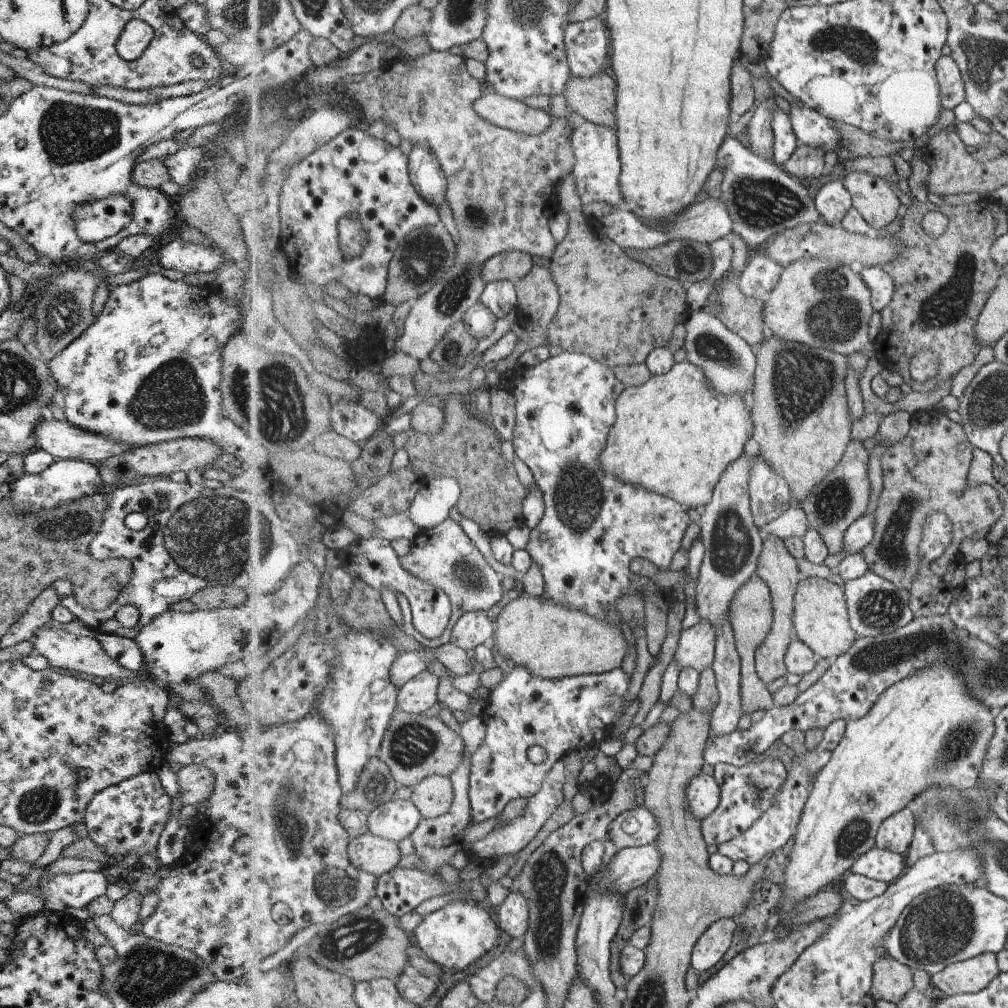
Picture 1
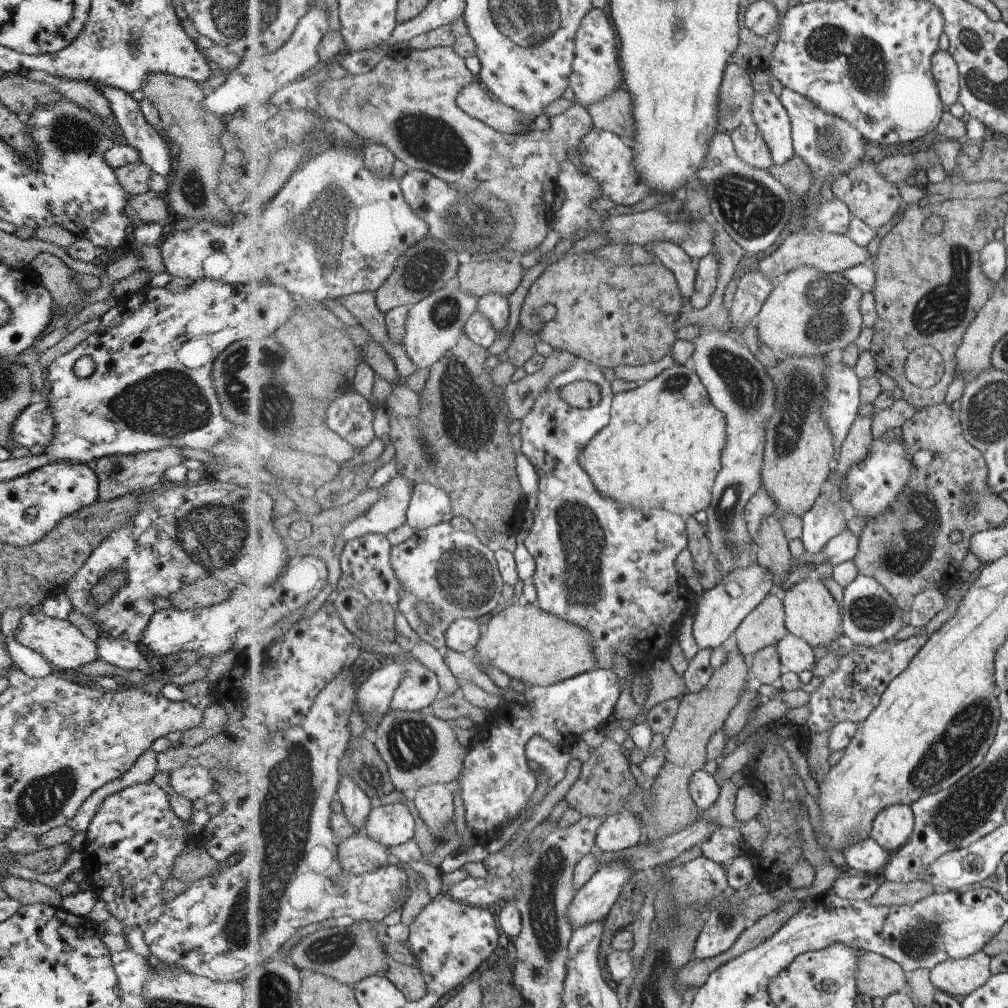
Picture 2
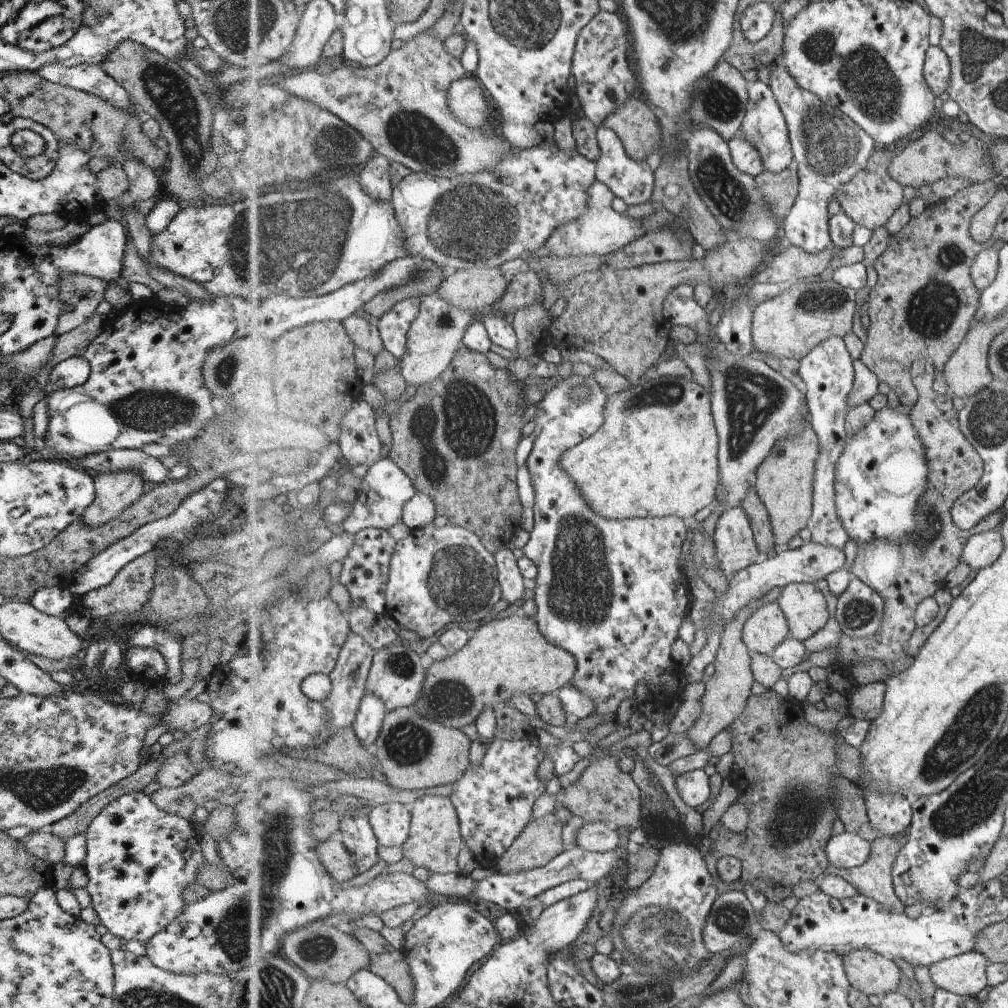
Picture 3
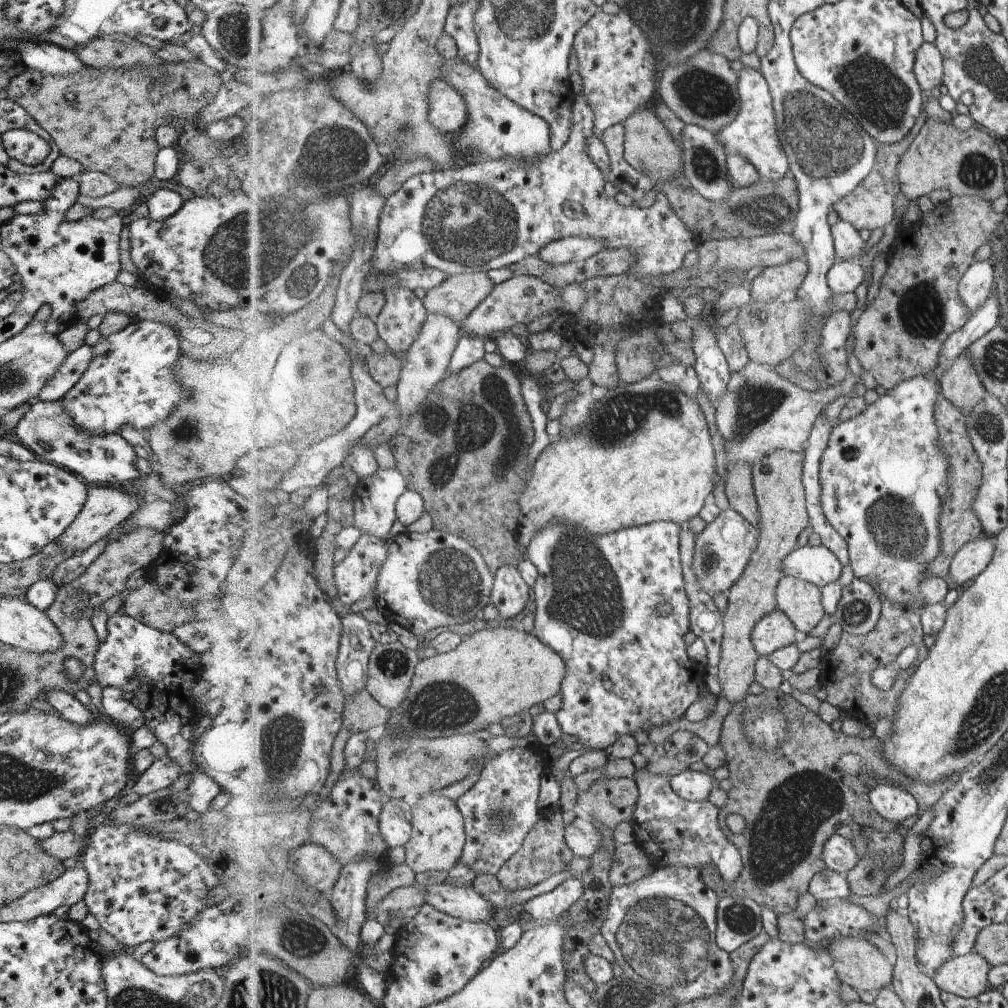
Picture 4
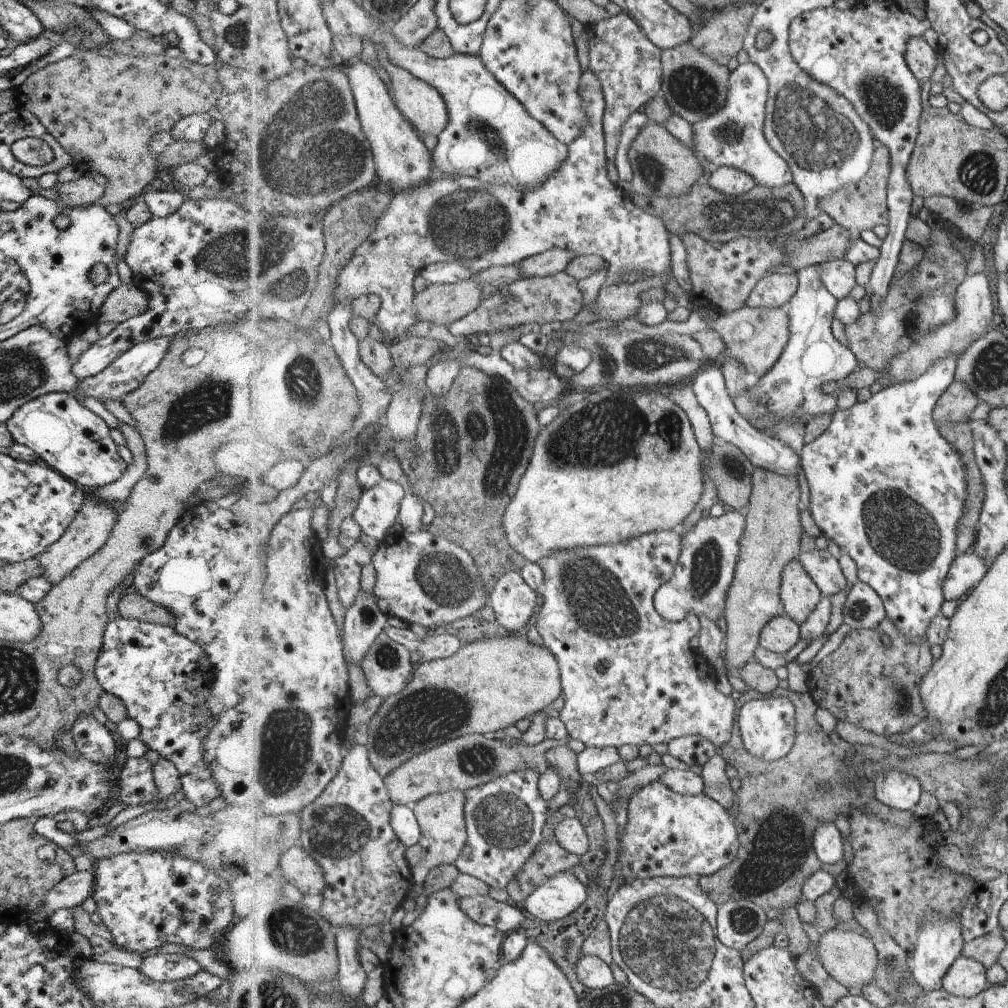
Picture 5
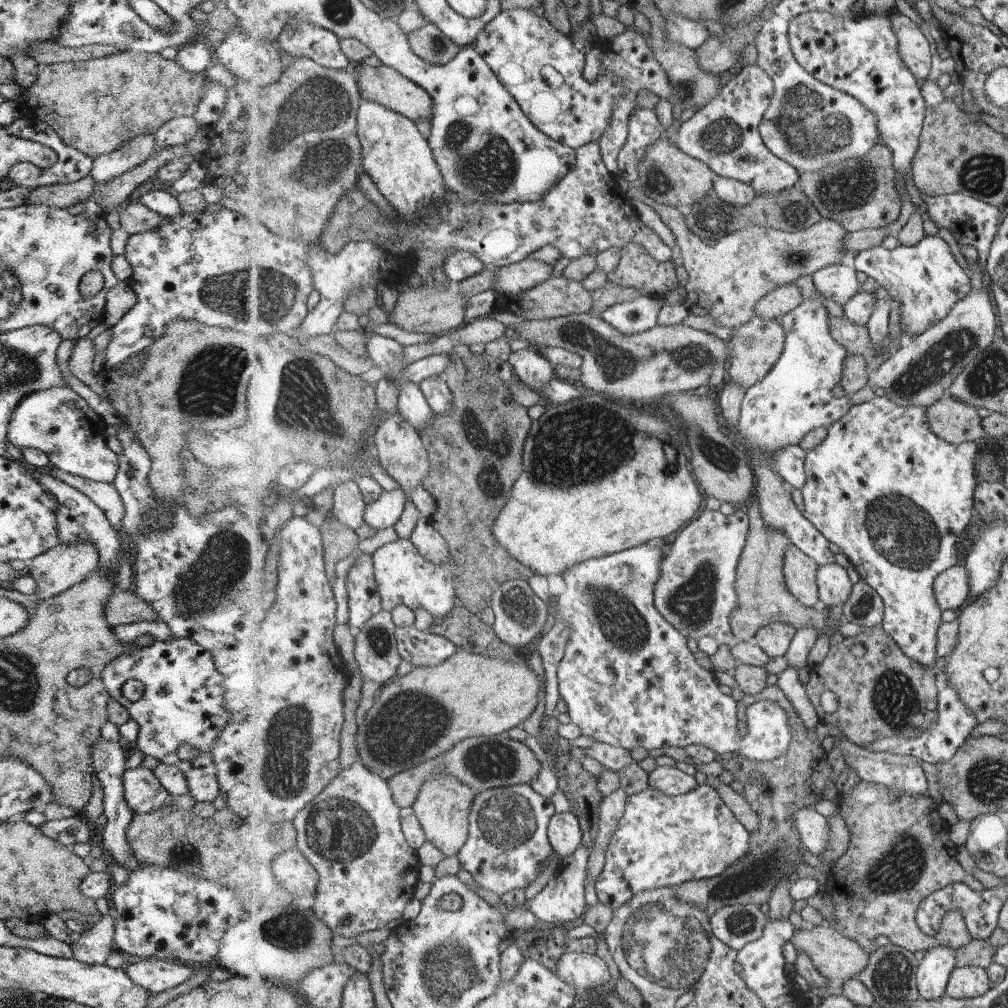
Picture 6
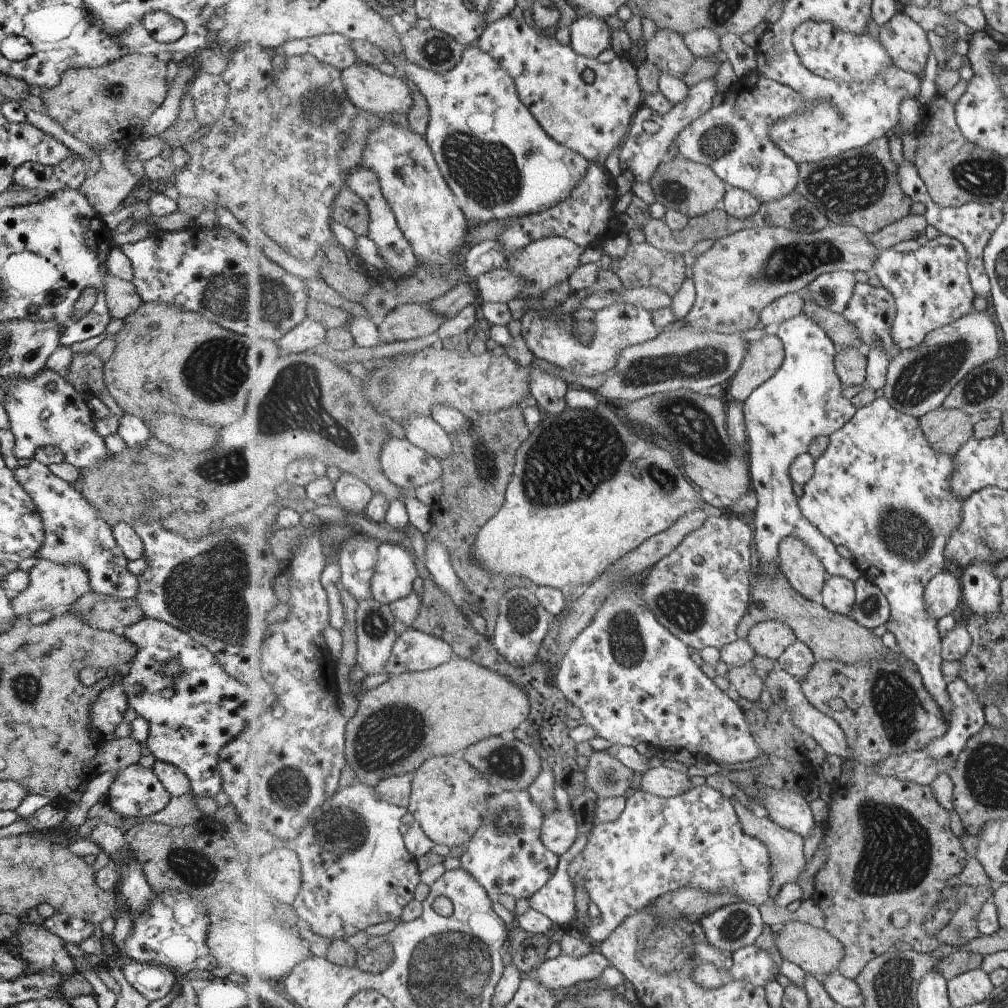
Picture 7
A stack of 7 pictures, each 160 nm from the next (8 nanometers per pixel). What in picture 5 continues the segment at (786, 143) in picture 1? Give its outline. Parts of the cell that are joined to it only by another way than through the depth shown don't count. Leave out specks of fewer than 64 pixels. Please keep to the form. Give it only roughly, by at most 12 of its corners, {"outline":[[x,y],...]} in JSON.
{"outline":[[752,61],[732,72],[727,104],[692,125],[714,169],[790,184],[765,136],[770,85]]}

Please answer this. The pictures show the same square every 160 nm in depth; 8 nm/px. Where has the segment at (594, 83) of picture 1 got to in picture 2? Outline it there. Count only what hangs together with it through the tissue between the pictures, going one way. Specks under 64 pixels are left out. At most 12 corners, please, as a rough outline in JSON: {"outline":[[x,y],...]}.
{"outline":[[621,88],[587,108],[595,128],[631,145],[637,127],[634,100]]}

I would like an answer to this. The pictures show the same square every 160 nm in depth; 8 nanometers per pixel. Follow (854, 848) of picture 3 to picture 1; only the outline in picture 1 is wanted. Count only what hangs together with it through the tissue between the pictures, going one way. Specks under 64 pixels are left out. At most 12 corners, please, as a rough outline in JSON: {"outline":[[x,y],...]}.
{"outline":[[875,846],[851,872],[892,883],[905,872],[902,855]]}

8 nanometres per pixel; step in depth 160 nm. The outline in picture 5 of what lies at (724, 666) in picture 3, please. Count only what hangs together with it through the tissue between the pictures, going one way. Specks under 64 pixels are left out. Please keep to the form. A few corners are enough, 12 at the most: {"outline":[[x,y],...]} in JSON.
{"outline":[[752,477],[726,600],[728,675],[786,615],[784,569],[802,554],[801,488]]}

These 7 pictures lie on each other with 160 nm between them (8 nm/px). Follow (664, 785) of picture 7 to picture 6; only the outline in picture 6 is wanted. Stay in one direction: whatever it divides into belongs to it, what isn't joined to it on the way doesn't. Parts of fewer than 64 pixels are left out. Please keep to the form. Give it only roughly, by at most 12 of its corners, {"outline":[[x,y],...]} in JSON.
{"outline":[[657,767],[649,787],[668,796],[698,788],[694,776],[679,768]]}

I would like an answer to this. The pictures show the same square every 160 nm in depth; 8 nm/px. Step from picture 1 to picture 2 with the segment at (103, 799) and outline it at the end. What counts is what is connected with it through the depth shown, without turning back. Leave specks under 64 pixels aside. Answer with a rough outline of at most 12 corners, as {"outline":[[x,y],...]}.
{"outline":[[151,780],[84,830],[84,881],[123,930],[161,916],[188,840]]}

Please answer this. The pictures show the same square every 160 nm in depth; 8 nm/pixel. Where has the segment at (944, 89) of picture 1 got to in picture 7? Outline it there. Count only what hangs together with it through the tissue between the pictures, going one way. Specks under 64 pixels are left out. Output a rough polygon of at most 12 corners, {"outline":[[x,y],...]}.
{"outline":[[898,12],[879,38],[898,68],[923,78],[928,33]]}

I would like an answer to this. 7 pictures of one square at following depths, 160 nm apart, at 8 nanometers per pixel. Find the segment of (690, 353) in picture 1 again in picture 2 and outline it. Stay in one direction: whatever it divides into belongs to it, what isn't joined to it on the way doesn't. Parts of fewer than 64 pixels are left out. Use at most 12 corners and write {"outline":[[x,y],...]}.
{"outline":[[700,328],[696,373],[726,414],[707,510],[725,576],[756,562],[744,512],[763,488],[775,381],[728,332]]}

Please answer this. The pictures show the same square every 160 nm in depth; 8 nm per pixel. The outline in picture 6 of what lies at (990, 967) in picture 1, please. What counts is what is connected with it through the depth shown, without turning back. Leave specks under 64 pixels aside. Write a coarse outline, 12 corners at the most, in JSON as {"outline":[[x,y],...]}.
{"outline":[[979,966],[957,967],[946,995],[983,996],[993,987]]}

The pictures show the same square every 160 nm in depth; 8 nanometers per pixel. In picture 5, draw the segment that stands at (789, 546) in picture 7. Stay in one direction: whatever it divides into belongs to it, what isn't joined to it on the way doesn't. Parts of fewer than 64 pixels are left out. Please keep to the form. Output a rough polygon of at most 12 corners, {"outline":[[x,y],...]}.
{"outline":[[793,560],[782,576],[786,614],[805,624],[821,590]]}

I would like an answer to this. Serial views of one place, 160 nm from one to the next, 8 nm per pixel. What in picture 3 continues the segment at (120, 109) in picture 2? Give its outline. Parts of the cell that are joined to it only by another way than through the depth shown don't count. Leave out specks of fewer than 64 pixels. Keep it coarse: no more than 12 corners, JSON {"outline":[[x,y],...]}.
{"outline":[[45,63],[41,78],[85,91],[115,108],[134,102],[99,65]]}

